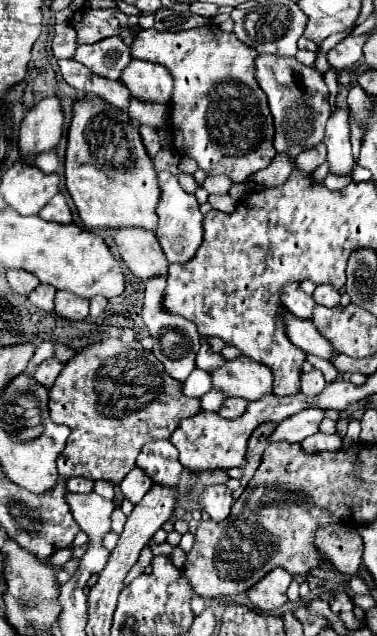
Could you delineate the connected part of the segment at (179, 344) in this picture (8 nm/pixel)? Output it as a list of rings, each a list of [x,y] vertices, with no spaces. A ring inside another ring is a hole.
[[[166,276],[162,278],[152,278],[146,286],[146,298],[144,298],[144,308],[142,308],[142,318],[144,324],[148,326],[150,336],[154,338],[154,354],[156,358],[164,364],[166,372],[172,374],[176,380],[184,382],[188,374],[196,368],[196,354],[200,350],[200,334],[198,328],[192,320],[172,314],[164,308],[164,290],[166,290]]]

